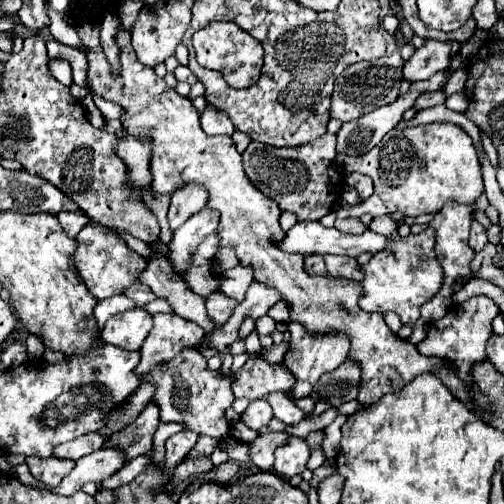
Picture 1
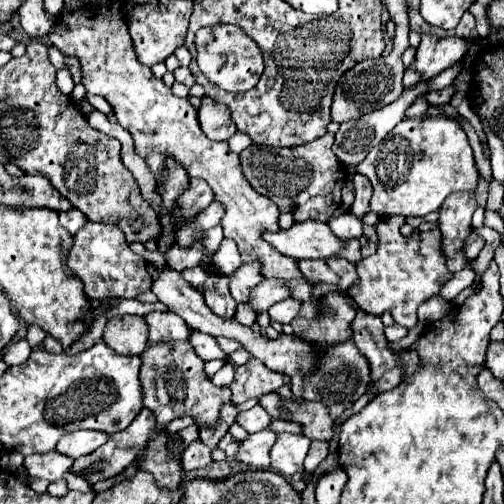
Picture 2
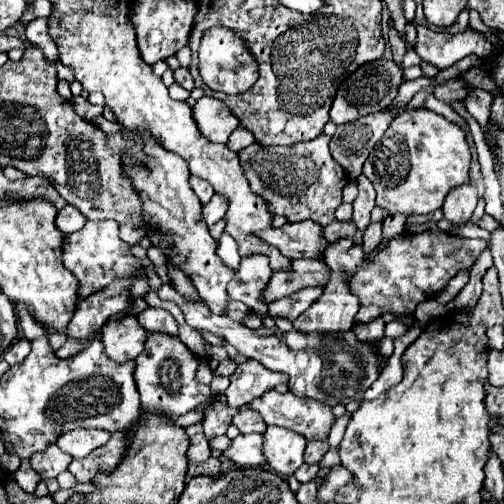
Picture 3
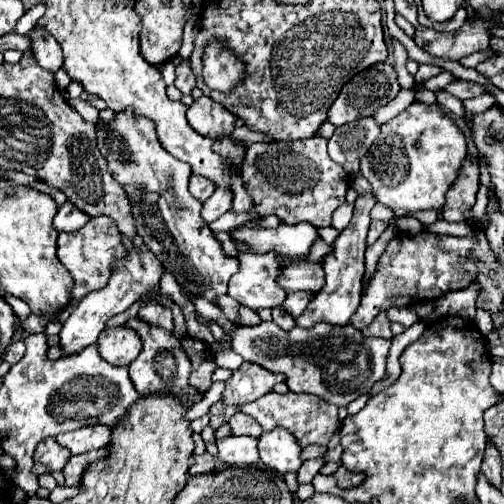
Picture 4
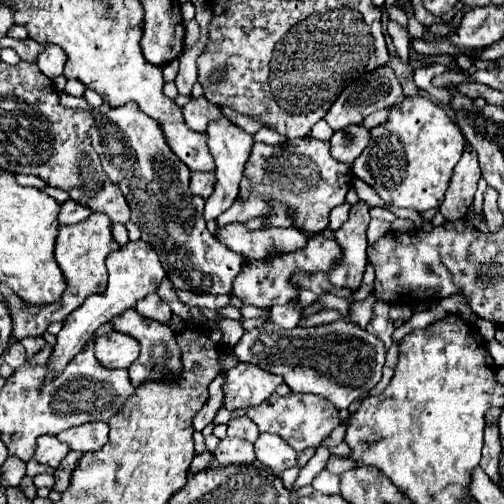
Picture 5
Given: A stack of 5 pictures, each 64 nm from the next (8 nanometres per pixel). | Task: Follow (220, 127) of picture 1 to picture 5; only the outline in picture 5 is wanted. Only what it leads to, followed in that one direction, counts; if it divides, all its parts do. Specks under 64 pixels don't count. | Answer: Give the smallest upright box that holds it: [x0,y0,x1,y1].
[182,96,222,132]

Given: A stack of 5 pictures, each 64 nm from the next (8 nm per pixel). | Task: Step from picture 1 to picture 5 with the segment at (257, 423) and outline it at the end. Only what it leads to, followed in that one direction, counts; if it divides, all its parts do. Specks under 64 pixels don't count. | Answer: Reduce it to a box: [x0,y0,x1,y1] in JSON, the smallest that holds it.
[228,418,258,442]

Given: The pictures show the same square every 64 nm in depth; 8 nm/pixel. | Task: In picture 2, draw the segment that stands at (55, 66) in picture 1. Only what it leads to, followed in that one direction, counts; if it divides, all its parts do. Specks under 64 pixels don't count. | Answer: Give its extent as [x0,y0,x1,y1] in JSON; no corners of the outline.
[56,68,74,96]

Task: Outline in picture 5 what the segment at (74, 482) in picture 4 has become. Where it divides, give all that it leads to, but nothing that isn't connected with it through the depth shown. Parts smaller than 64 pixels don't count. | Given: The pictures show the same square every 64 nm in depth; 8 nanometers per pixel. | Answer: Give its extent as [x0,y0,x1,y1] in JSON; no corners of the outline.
[52,450,82,492]

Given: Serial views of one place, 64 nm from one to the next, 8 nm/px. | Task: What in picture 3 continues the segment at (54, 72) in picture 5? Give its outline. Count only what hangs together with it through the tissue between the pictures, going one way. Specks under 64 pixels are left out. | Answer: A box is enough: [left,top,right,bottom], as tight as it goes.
[26,18,58,64]

